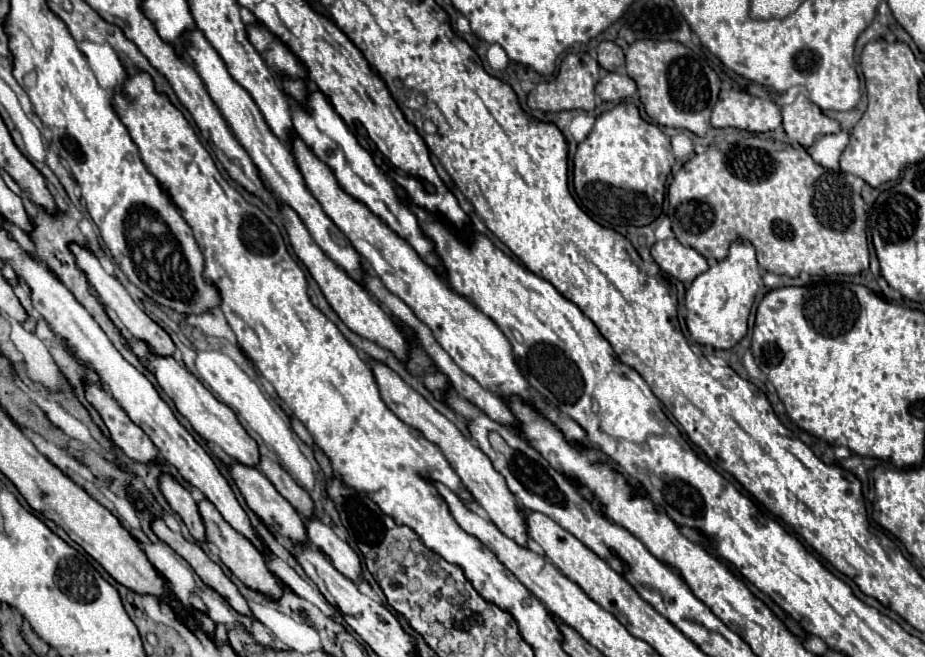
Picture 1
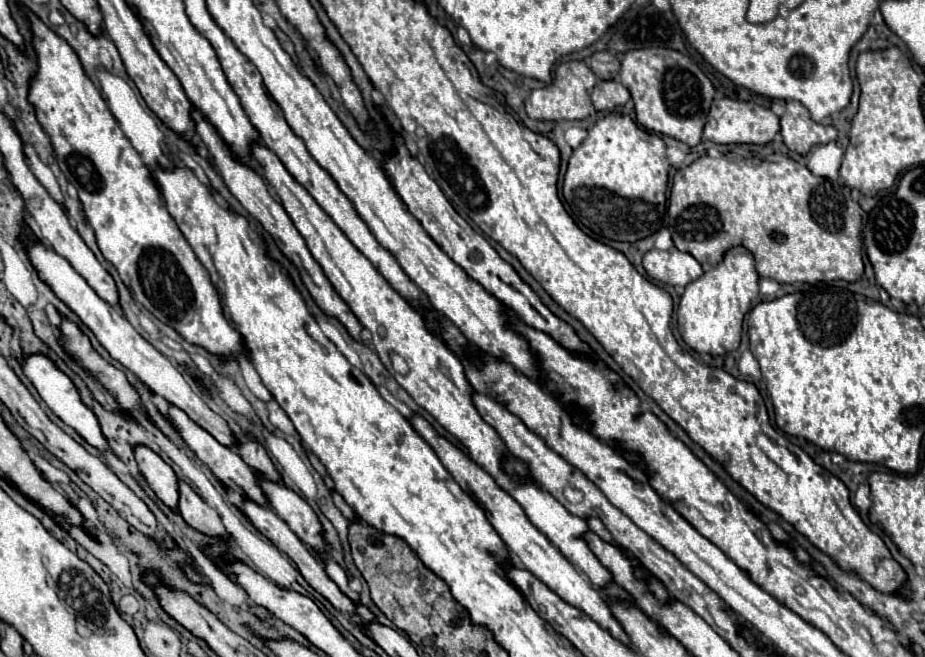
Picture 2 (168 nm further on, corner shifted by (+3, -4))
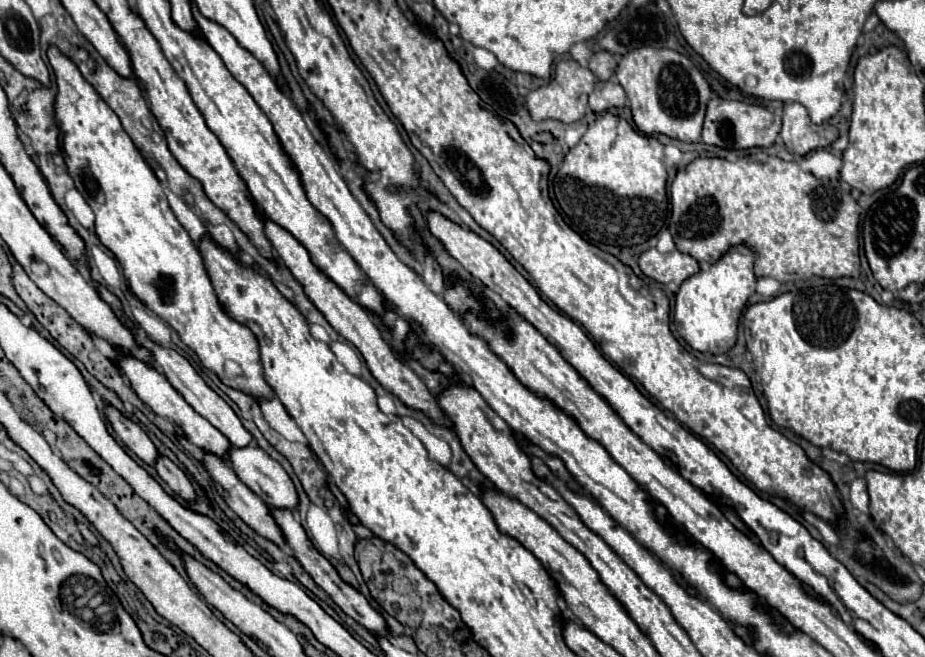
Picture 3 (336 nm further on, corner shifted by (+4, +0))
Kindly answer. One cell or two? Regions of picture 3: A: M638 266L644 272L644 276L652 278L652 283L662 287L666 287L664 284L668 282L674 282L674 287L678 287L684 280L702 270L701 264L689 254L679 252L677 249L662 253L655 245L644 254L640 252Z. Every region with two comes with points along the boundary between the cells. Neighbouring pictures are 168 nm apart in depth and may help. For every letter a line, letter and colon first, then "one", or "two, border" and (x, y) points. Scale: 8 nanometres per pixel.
A: one

